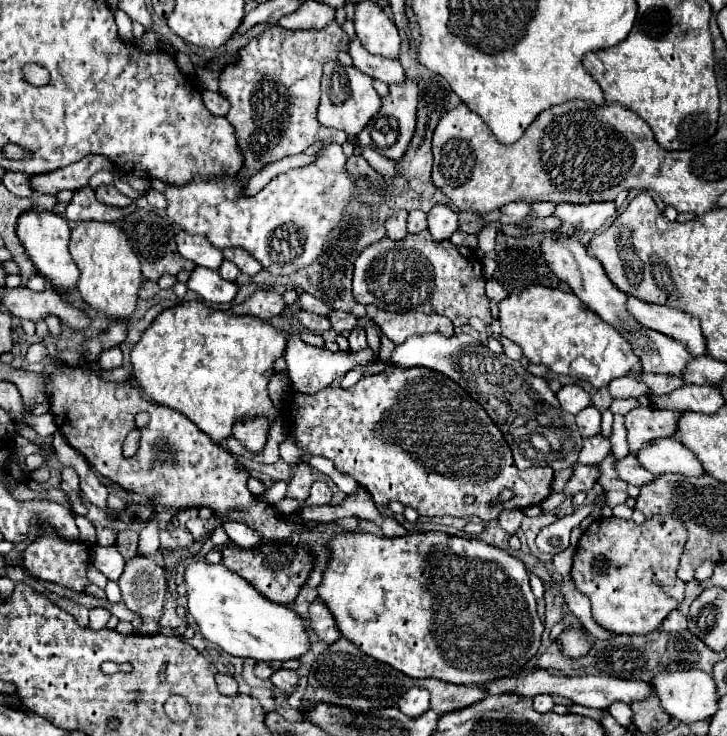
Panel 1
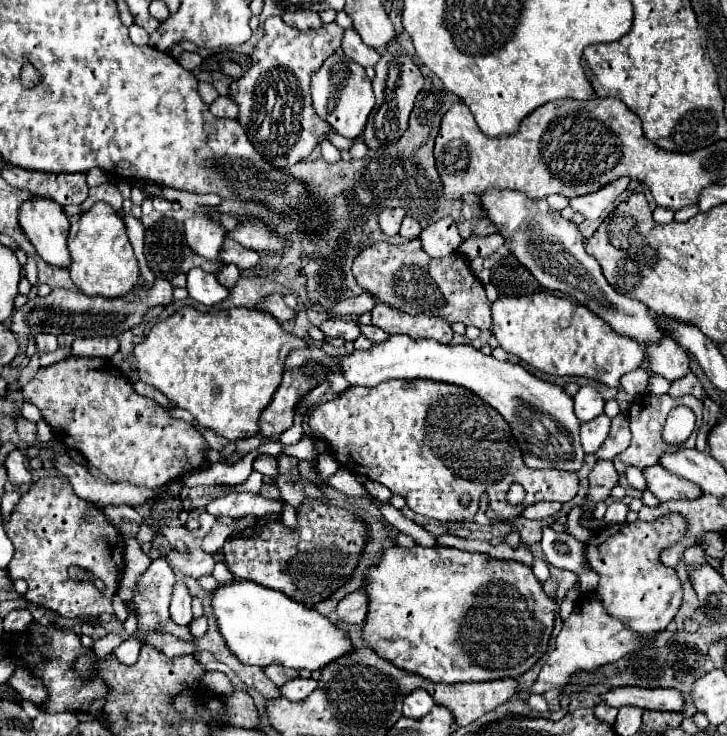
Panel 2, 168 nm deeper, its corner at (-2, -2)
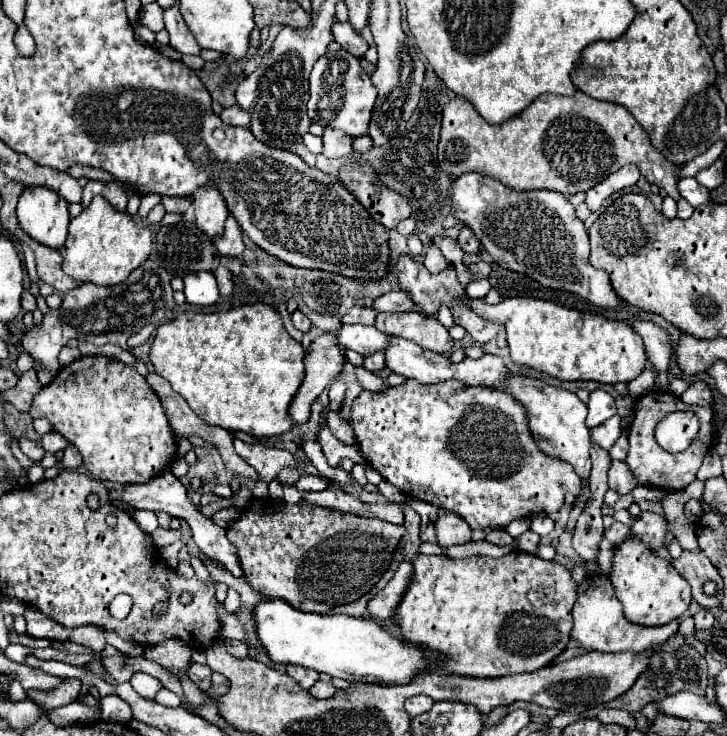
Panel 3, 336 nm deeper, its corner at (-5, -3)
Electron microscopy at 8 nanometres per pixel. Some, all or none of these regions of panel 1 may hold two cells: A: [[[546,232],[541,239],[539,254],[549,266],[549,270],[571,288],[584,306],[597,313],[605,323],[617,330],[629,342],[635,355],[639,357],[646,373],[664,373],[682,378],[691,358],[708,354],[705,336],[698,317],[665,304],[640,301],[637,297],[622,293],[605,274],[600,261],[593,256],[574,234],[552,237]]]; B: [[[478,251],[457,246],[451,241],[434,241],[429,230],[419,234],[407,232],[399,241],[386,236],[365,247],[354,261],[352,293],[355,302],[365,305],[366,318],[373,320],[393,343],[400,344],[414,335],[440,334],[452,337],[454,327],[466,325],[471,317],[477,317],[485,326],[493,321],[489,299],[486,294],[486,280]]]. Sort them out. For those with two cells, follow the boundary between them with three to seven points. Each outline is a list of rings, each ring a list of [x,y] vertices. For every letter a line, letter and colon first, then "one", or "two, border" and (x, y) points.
A: two, border (627, 295), (625, 307), (638, 322), (678, 340), (692, 357)
B: two, border (365, 305), (374, 304), (386, 311), (414, 310), (427, 314), (443, 314), (454, 326)

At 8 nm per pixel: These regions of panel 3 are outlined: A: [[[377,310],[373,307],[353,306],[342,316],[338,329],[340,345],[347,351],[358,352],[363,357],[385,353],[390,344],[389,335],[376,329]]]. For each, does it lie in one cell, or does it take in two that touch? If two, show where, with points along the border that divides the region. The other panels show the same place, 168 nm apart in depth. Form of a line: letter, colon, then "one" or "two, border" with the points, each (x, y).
A: two, border (341, 325), (357, 322), (374, 325)

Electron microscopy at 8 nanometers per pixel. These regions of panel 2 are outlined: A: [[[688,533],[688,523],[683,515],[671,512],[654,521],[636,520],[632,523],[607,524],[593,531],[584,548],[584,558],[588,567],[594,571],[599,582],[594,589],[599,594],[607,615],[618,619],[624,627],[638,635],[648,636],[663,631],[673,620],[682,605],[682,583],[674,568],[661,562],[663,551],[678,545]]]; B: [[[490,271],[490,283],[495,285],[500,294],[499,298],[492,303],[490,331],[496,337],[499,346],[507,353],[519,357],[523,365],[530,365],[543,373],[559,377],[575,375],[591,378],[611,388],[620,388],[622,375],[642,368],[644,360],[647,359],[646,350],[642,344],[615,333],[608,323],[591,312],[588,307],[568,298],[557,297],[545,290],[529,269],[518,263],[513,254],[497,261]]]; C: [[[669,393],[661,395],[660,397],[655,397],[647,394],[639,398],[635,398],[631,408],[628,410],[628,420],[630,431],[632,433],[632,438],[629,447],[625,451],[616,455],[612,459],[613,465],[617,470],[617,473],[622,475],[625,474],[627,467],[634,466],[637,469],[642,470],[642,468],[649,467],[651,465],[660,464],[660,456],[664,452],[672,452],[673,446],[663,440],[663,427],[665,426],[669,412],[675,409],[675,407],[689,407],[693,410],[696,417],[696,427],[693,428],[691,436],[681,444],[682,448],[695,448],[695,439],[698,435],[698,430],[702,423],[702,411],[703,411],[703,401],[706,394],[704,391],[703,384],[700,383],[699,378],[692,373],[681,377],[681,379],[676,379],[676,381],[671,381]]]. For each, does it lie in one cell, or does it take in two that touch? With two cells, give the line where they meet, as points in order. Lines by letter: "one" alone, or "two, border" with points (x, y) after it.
A: one
B: two, border (544, 289), (520, 295), (500, 296)
C: two, border (666, 394), (674, 397), (682, 394), (691, 394), (701, 399)

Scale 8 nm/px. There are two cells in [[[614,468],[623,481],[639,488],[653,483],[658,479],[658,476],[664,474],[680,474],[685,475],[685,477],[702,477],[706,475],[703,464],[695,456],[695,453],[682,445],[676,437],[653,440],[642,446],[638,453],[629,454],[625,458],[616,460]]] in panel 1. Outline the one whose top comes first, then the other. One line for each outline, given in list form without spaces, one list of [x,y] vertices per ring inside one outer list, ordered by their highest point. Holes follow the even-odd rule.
[[[676,437],[653,440],[636,453],[640,465],[655,475],[680,474],[685,477],[702,477],[703,464],[693,451],[682,445]]]
[[[629,454],[625,458],[616,460],[614,468],[623,481],[639,488],[649,485],[649,483],[653,483],[653,481],[658,479],[658,475],[647,471],[640,465],[636,454]]]

